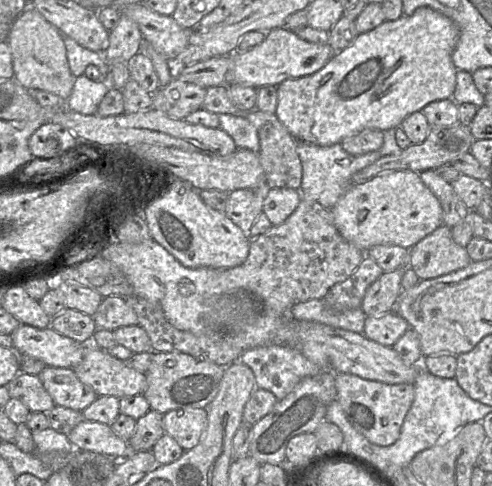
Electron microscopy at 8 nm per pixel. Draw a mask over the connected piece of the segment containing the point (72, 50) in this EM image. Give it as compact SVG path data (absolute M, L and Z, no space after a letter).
M61 34L66 47L66 55L71 73L77 77L84 74L87 66L97 66L102 78L108 82L110 67L104 58L104 52L95 52L78 44L72 38Z

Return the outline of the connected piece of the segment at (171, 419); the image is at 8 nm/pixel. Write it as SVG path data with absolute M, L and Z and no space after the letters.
M185 408L171 410L163 416L163 427L166 434L187 451L201 441L208 423L205 408Z

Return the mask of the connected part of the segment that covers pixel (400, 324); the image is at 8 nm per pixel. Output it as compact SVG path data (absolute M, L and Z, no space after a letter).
M392 311L379 316L366 316L363 334L369 340L392 347L409 328L408 322Z

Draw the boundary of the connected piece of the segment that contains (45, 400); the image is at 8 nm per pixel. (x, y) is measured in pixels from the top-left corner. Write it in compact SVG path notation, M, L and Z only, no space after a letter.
M19 372L7 385L10 398L19 399L30 412L46 412L55 404L37 375Z

